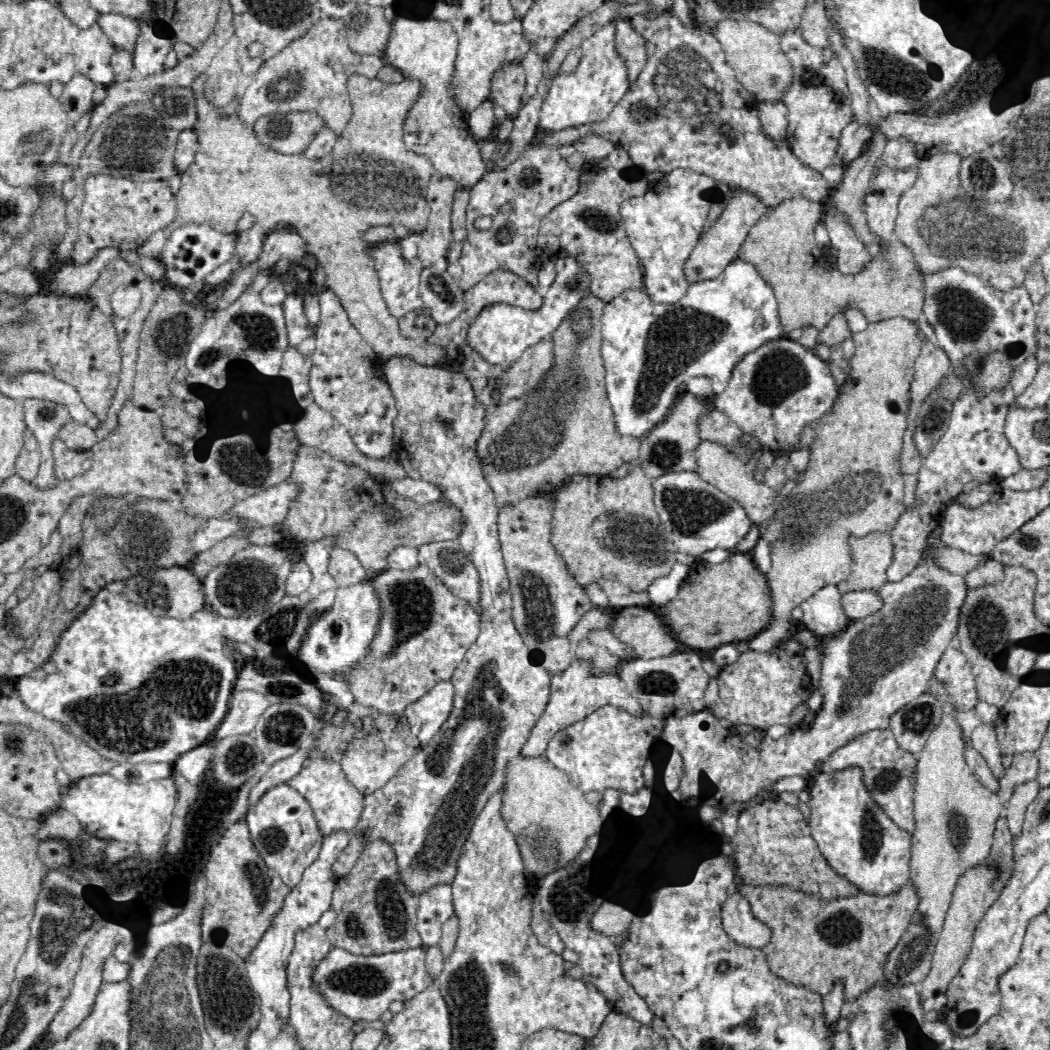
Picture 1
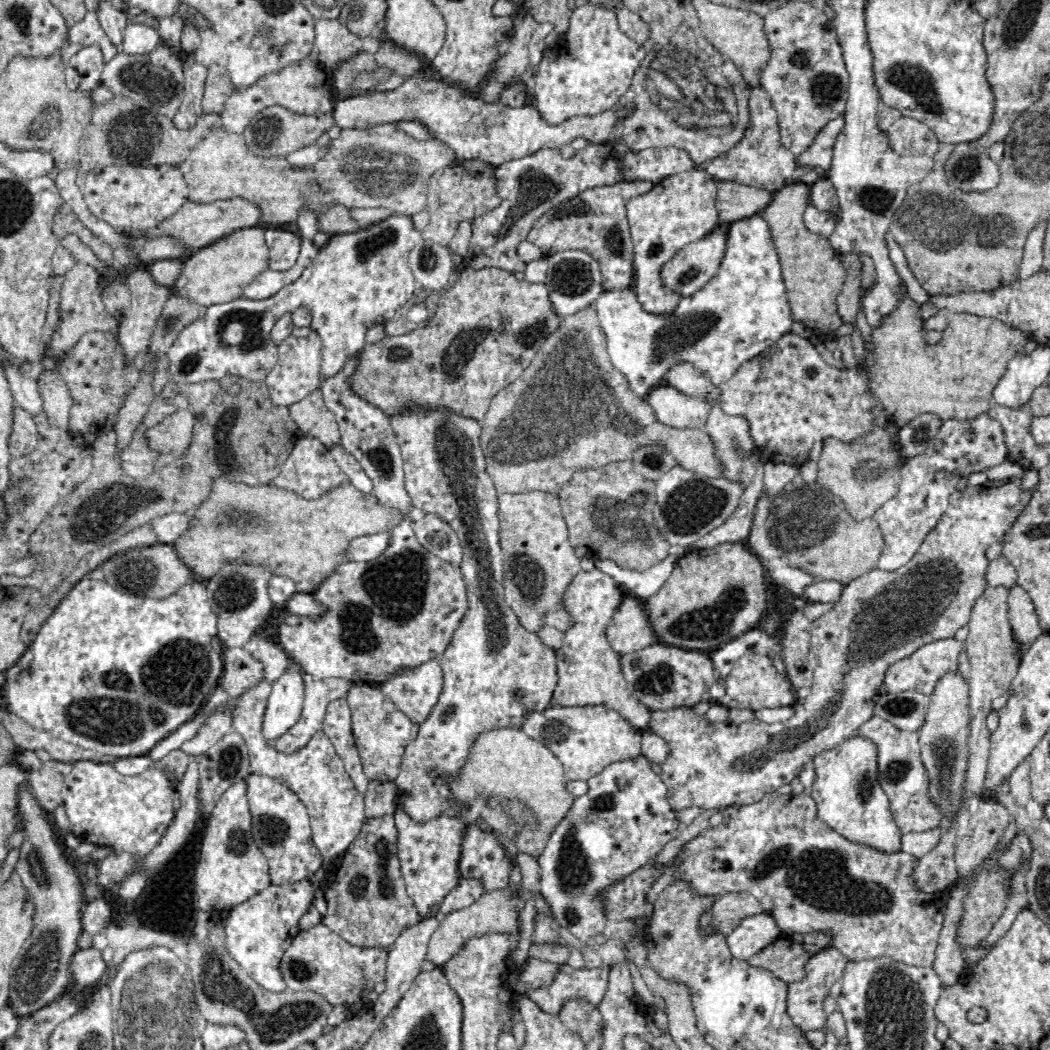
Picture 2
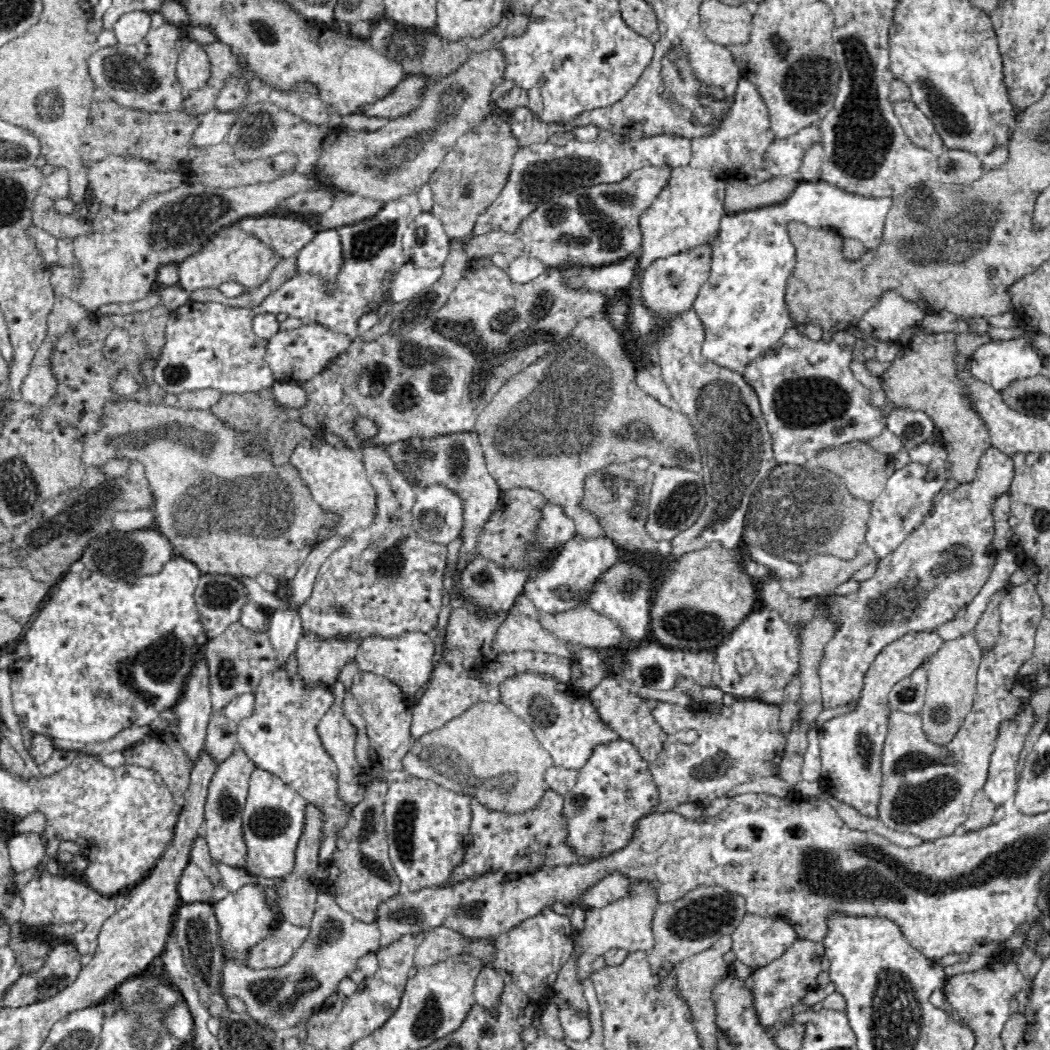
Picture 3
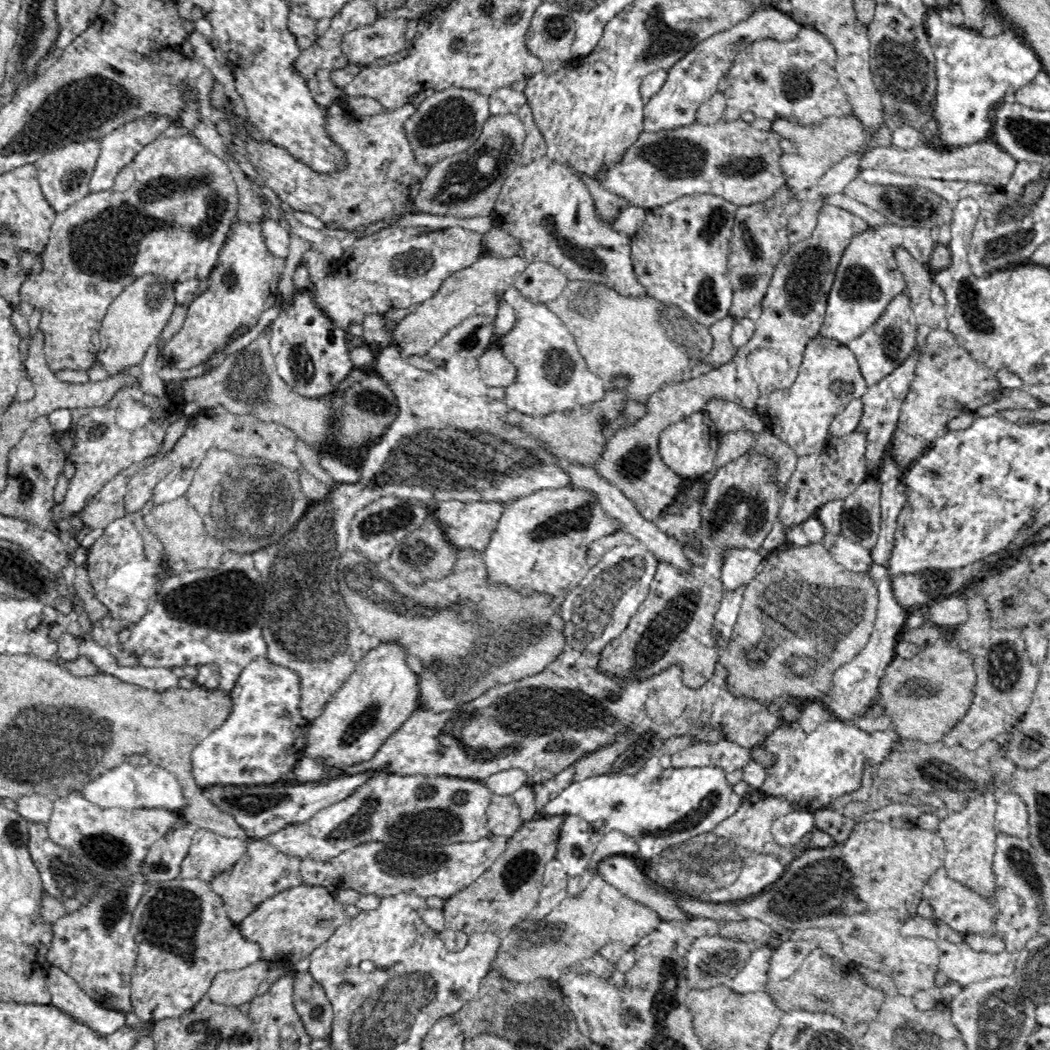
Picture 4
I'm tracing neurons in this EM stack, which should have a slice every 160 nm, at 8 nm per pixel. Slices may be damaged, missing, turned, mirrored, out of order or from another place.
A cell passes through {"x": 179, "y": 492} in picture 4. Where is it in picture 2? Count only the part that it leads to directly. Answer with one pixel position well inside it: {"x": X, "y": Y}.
{"x": 960, "y": 449}

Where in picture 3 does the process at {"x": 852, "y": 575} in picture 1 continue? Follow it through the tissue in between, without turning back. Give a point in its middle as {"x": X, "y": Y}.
{"x": 798, "y": 513}

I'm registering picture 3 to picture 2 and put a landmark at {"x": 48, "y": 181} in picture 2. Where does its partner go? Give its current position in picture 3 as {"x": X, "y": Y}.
{"x": 48, "y": 181}

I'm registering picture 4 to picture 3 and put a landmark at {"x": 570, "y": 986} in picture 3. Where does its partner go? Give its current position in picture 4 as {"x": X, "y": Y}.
{"x": 563, "y": 59}

